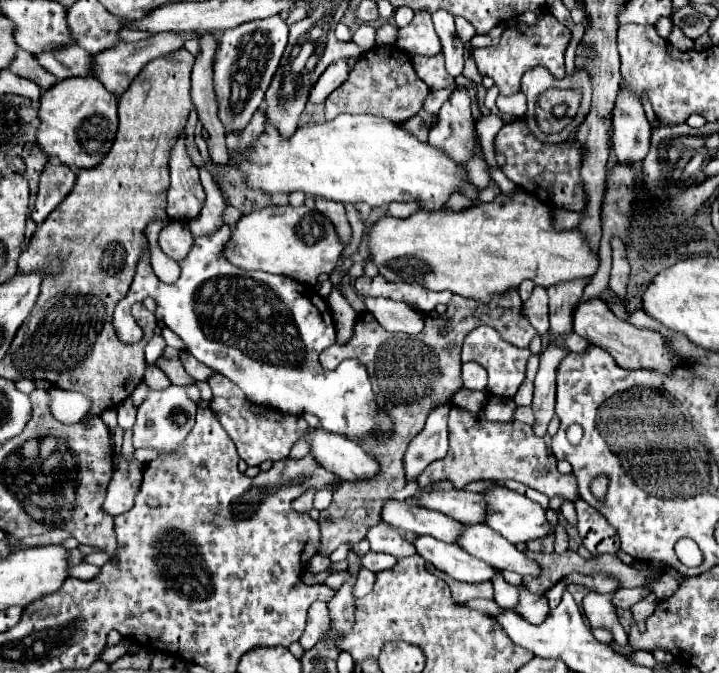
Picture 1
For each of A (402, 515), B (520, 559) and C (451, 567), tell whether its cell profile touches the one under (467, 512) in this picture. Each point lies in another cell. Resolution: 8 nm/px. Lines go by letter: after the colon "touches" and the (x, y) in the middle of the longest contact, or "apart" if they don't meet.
A: touches (442, 512)
B: touches (474, 524)
C: apart

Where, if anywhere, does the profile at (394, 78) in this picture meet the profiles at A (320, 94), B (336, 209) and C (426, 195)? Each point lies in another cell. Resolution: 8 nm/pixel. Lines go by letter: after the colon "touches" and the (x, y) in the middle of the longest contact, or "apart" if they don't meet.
A: touches (338, 86)
B: apart
C: touches (366, 113)

